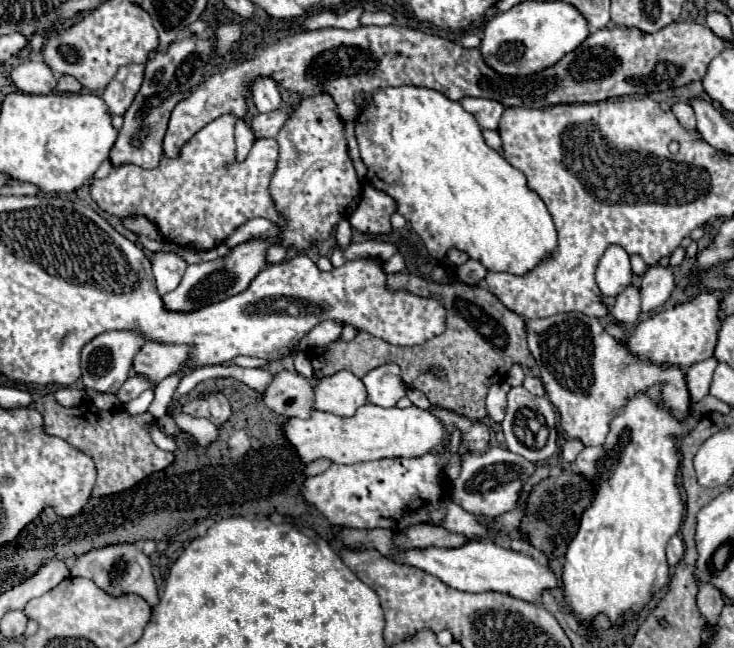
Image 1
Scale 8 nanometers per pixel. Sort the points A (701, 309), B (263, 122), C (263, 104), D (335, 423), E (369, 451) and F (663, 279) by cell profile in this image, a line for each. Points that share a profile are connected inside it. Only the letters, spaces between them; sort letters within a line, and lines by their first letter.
A
B
C
D E
F

